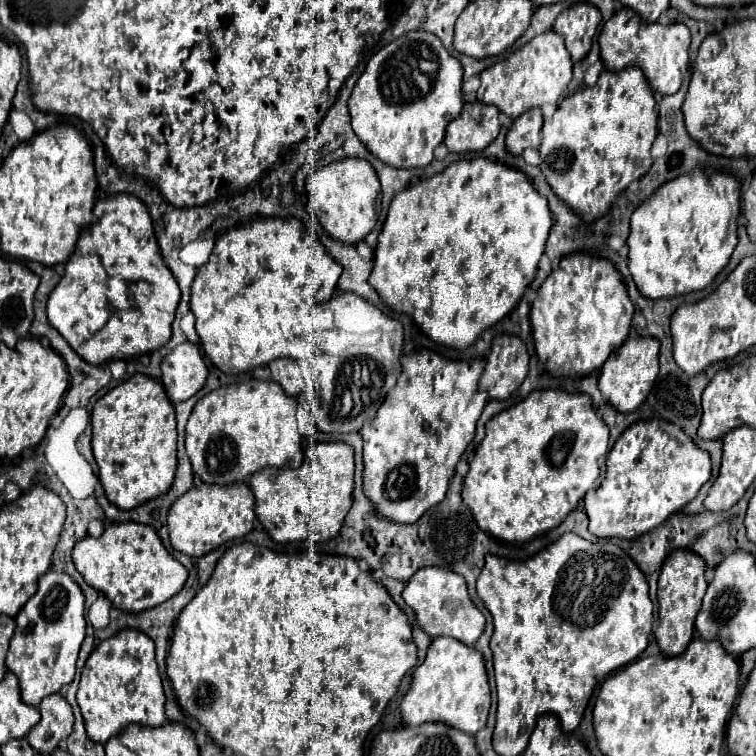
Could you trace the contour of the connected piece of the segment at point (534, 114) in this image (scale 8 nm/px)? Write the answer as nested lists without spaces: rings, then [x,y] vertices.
[[[529,109],[521,117],[517,117],[507,131],[505,145],[507,151],[513,155],[521,155],[527,147],[539,147],[539,137],[541,137],[541,127],[543,127],[543,115],[541,109]]]

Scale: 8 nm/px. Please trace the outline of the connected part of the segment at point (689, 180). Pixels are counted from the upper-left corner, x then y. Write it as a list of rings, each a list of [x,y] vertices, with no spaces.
[[[693,169],[685,177],[661,185],[631,215],[627,247],[637,289],[649,299],[665,299],[711,285],[737,247],[739,207],[741,181],[731,173],[707,175],[705,169]]]

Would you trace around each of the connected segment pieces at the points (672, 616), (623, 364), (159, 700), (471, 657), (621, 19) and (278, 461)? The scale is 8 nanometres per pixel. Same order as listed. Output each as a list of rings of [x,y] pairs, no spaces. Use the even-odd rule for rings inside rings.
[[[677,549],[677,553],[669,553],[665,559],[665,565],[661,567],[659,575],[659,589],[657,589],[657,601],[659,601],[659,623],[655,627],[655,639],[665,657],[675,657],[685,651],[689,641],[695,633],[695,617],[701,607],[701,599],[707,591],[705,581],[705,561],[687,549]]]
[[[631,337],[605,361],[599,375],[599,389],[609,405],[621,413],[635,411],[649,395],[659,373],[659,341],[655,337]]]
[[[121,629],[121,633],[97,645],[85,661],[77,703],[85,719],[87,735],[97,743],[107,743],[131,723],[145,727],[165,723],[165,695],[155,663],[153,639],[139,629]]]
[[[451,637],[433,639],[425,661],[413,671],[411,687],[401,701],[401,715],[407,725],[421,725],[427,721],[441,721],[475,735],[485,727],[491,707],[489,683],[483,657],[477,649],[467,647]]]
[[[629,7],[619,9],[609,21],[605,21],[599,35],[601,61],[609,71],[621,71],[627,65],[637,65],[645,73],[651,89],[659,91],[661,95],[679,91],[689,69],[689,43],[689,29],[681,23],[641,23],[637,29],[637,13],[633,13]]]
[[[251,379],[247,385],[225,385],[219,387],[197,401],[193,413],[187,421],[185,449],[193,465],[195,475],[203,483],[227,485],[235,481],[245,481],[249,475],[263,467],[297,467],[303,461],[301,437],[297,433],[297,399],[287,395],[275,381]]]

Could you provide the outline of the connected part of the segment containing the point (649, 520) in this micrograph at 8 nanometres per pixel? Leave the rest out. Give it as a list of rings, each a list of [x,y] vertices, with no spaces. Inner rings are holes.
[[[637,421],[627,427],[607,457],[607,475],[603,483],[589,491],[583,499],[585,513],[589,517],[589,533],[597,537],[621,537],[635,539],[655,527],[659,527],[669,515],[677,513],[683,505],[693,501],[711,477],[711,459],[709,453],[699,449],[681,427],[667,421]]]

